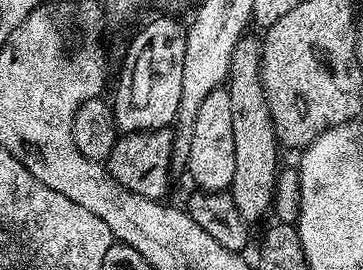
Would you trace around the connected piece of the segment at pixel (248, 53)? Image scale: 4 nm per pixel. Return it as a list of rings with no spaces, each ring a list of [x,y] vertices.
[[[252,32],[245,33],[234,48],[226,89],[230,92],[230,116],[234,123],[234,180],[230,193],[234,208],[244,222],[255,224],[272,204],[276,194],[276,130],[273,128],[264,85],[260,79],[262,42]]]

